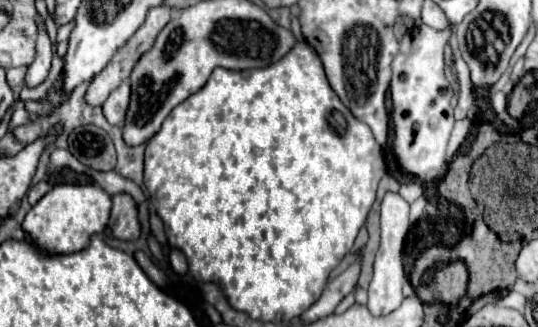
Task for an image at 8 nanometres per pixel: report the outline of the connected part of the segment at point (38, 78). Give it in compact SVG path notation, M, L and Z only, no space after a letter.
M39 25L39 33L37 33L37 59L27 67L23 87L33 89L33 87L41 85L47 79L49 69L51 69L51 43L49 43L47 31Z

